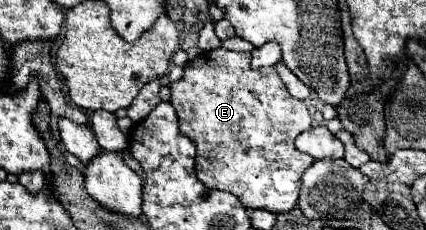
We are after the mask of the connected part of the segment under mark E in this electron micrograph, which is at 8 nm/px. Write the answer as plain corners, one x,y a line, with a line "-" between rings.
215,49
197,55
185,65
185,75
173,81
171,105
179,117
179,129
195,147
195,171
199,181
211,189
229,191
239,197
247,209
267,209
271,213
287,213
297,205
301,177
311,167
313,159
295,147
295,137
311,129
311,115
303,101
289,95
275,67
251,69
249,53

